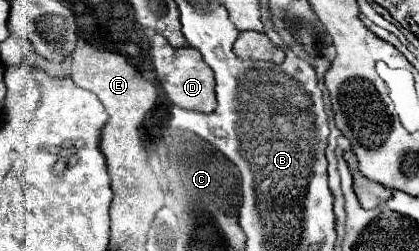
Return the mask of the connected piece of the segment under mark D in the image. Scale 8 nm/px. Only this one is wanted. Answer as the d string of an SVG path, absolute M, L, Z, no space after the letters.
M155 34L153 42L151 42L151 58L153 58L155 72L157 72L157 80L173 104L177 104L185 110L197 110L197 112L205 112L205 114L215 110L217 100L215 100L213 70L203 62L203 56L195 48L191 48L191 46L173 48L165 40L165 36Z

